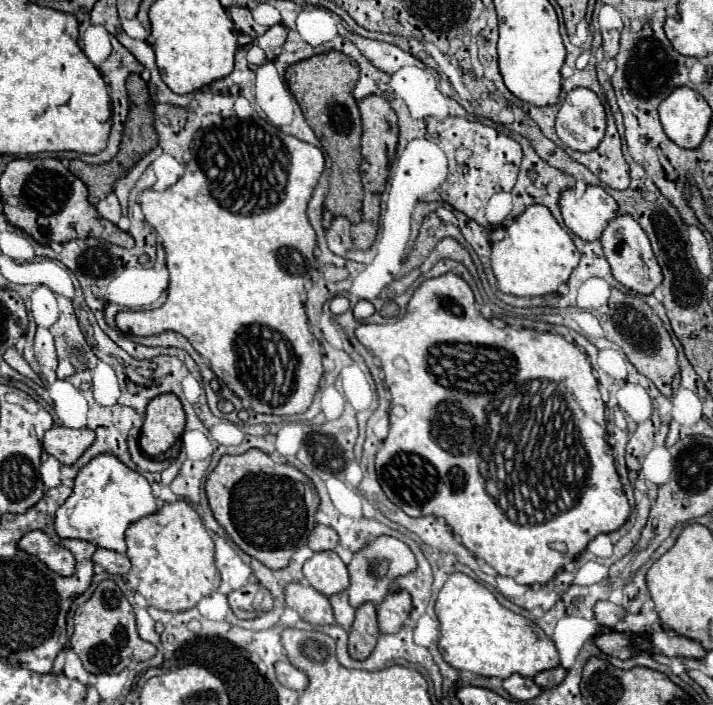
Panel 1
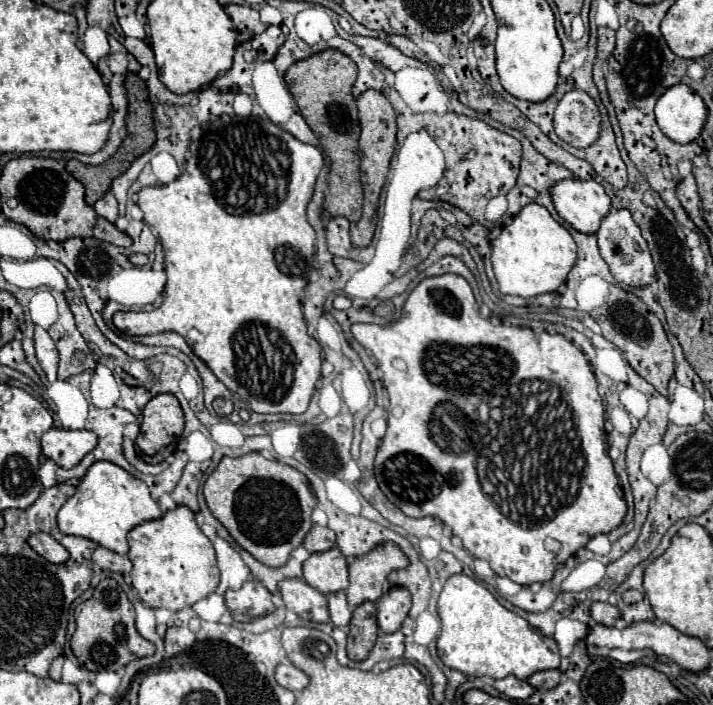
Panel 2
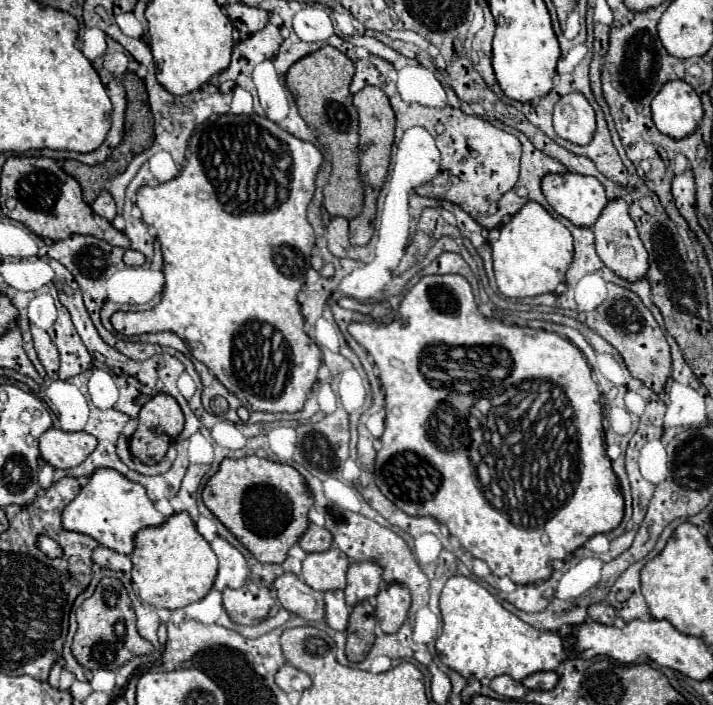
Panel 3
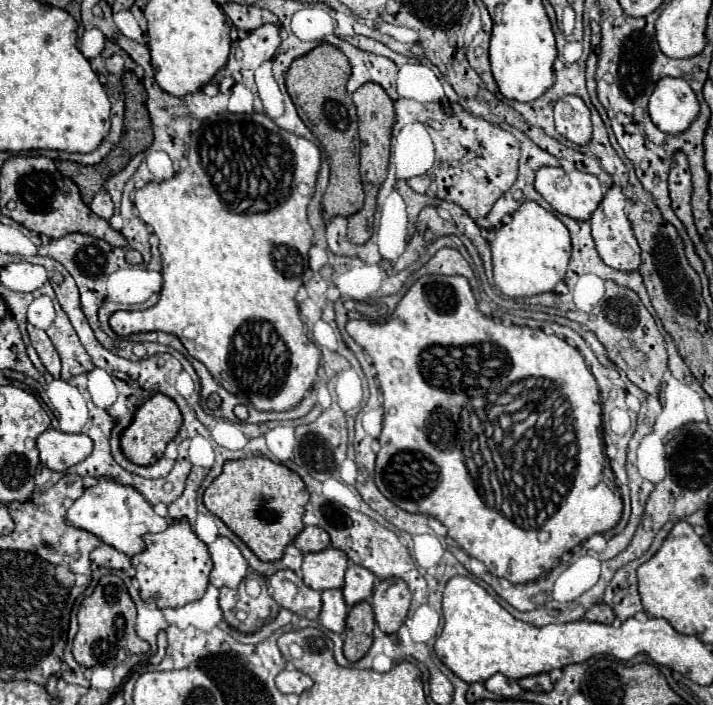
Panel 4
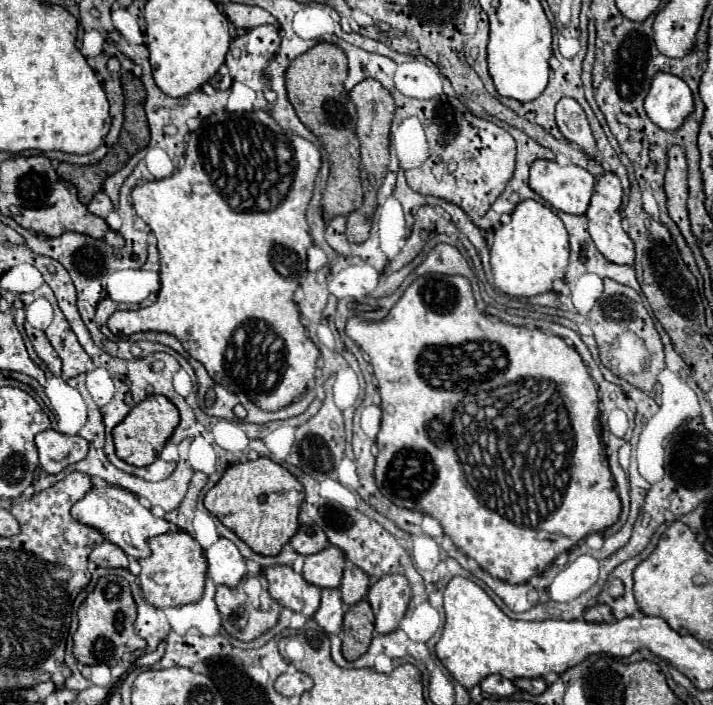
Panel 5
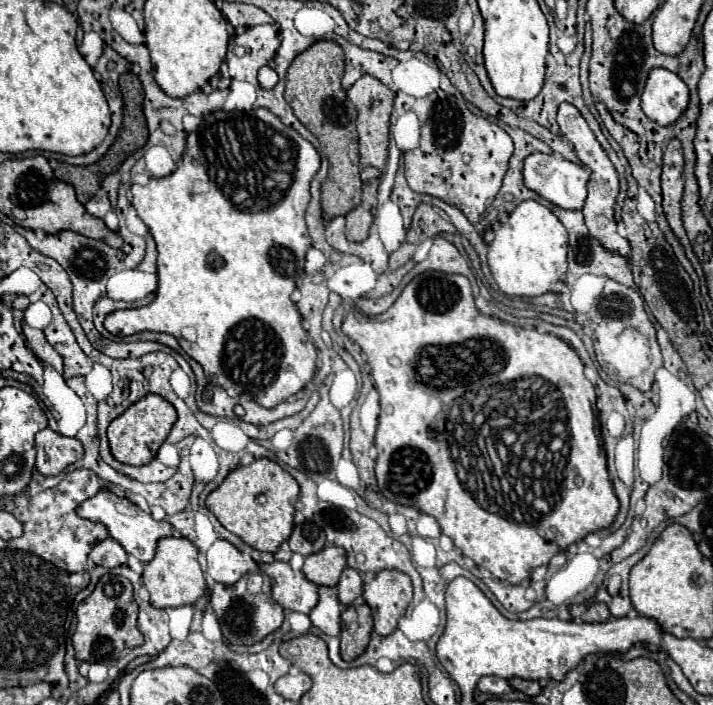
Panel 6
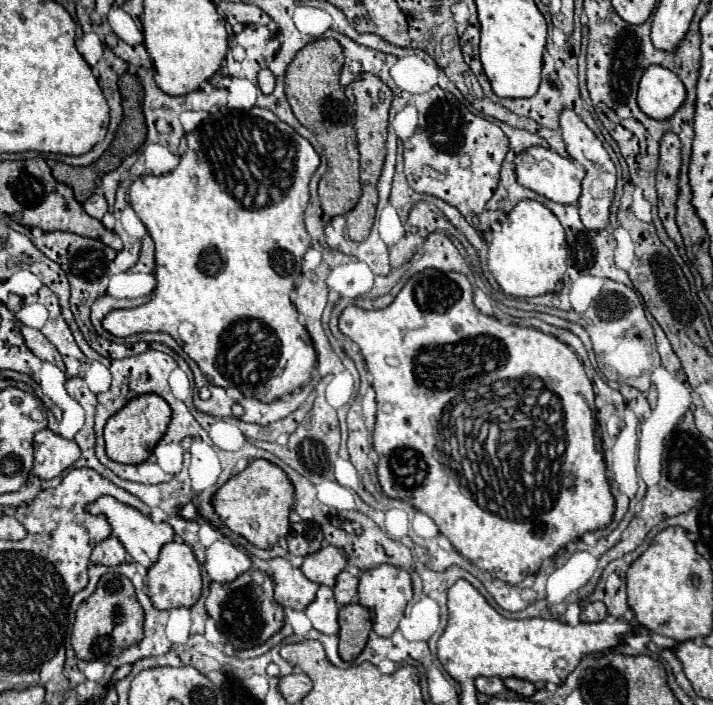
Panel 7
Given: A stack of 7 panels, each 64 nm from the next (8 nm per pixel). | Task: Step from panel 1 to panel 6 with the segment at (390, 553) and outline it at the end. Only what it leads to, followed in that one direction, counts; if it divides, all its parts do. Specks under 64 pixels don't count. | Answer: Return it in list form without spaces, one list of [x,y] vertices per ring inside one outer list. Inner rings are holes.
[[[346,568],[340,576],[340,582],[338,582],[338,600],[348,606],[352,604],[360,594],[362,594],[362,576],[352,570],[352,568]]]

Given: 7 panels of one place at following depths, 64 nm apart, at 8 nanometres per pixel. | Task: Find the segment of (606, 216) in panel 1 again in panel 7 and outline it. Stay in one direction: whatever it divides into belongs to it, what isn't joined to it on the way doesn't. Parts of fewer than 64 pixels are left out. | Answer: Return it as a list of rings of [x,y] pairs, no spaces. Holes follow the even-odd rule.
[[[532,146],[514,158],[516,164],[516,178],[524,188],[534,190],[536,194],[554,200],[558,204],[576,204],[580,196],[580,182],[584,178],[584,168],[578,162],[572,162],[550,148]]]

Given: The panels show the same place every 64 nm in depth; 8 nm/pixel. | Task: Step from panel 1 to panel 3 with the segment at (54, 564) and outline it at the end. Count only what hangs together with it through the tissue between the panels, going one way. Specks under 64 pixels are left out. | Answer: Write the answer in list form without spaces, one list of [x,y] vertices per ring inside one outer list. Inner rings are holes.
[[[40,536],[40,538],[38,538],[38,546],[40,546],[40,550],[42,550],[44,554],[48,554],[50,558],[56,558],[56,556],[62,554],[60,546],[58,546],[52,538],[48,538],[48,536]]]

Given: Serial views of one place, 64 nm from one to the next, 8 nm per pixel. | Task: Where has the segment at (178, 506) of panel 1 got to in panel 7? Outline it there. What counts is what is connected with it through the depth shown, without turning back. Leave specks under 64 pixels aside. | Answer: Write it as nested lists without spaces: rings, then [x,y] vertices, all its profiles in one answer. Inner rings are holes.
[[[170,542],[160,550],[158,562],[148,568],[148,596],[152,598],[154,608],[170,610],[170,608],[190,608],[196,604],[202,592],[200,564],[194,558],[192,550],[184,542]]]

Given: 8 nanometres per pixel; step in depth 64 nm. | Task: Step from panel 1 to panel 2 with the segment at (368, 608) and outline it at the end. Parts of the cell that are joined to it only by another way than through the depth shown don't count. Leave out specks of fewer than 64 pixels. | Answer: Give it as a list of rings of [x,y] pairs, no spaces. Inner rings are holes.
[[[364,602],[354,608],[350,634],[348,634],[348,658],[364,660],[376,642],[376,608],[372,602]]]

